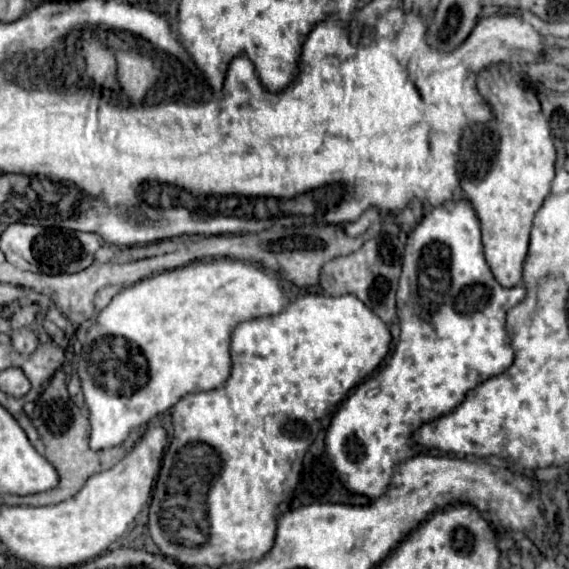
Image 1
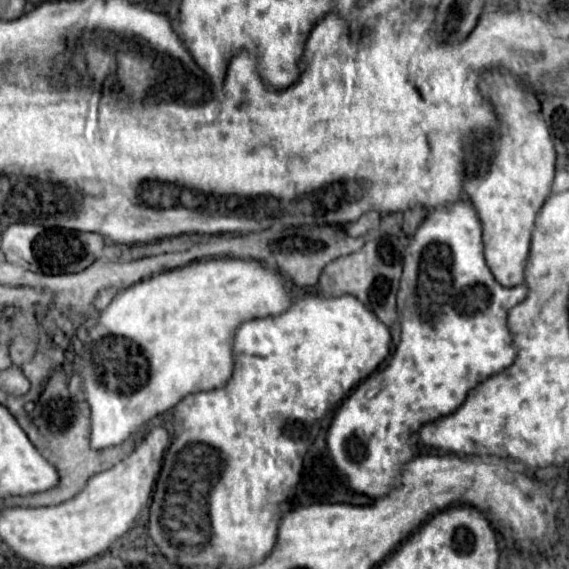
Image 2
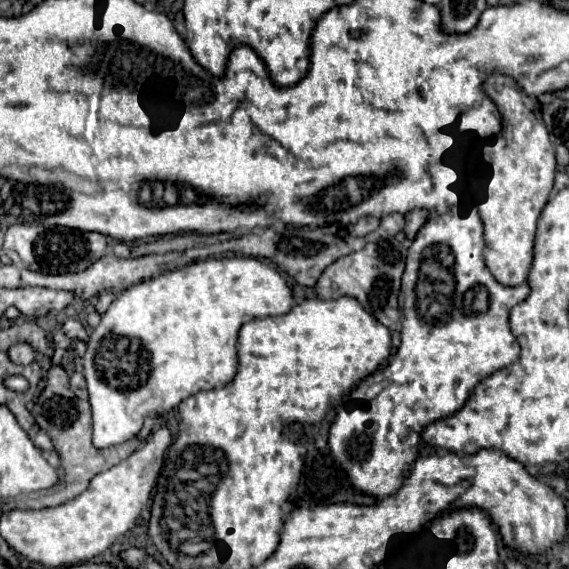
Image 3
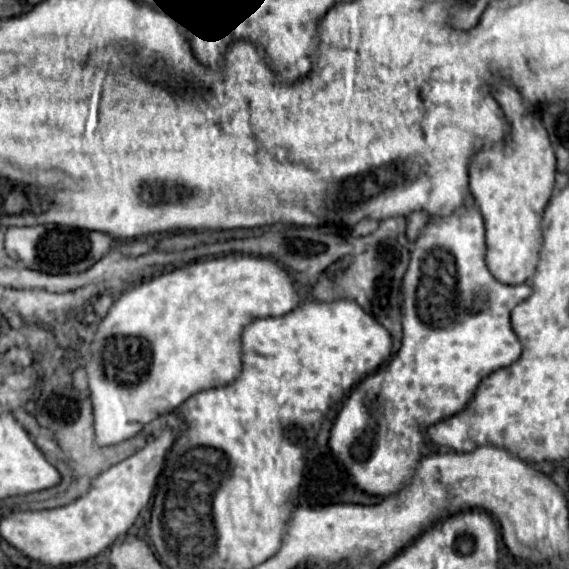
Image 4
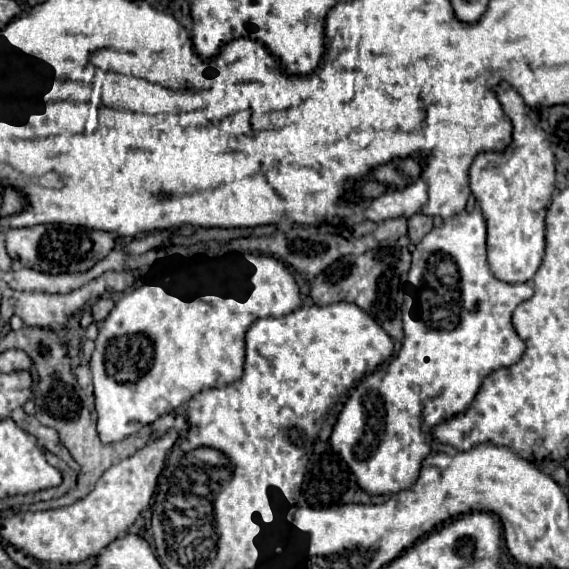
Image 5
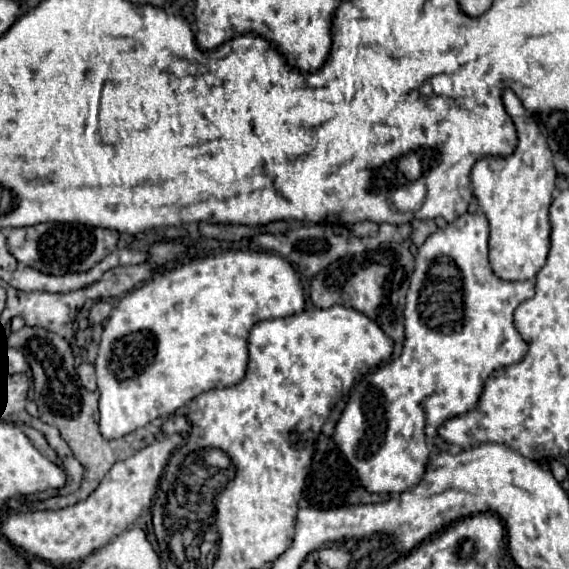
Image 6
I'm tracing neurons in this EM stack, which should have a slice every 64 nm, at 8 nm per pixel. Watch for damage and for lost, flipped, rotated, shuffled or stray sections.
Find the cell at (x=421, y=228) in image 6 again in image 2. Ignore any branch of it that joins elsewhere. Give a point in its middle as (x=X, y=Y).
(x=412, y=219)

